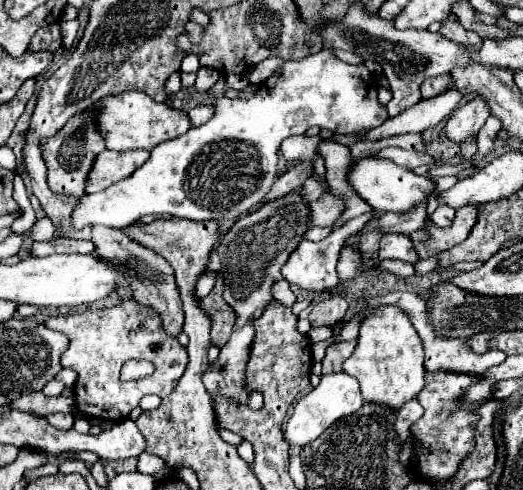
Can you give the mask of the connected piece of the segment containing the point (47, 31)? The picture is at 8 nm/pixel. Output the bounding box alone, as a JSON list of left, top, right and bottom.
[30,23,62,53]

